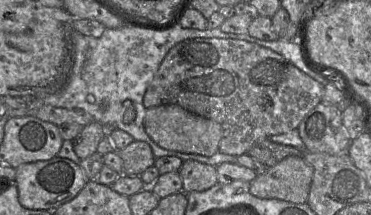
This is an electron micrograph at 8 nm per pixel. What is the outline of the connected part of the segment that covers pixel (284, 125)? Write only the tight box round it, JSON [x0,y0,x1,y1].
[143,38,324,156]

